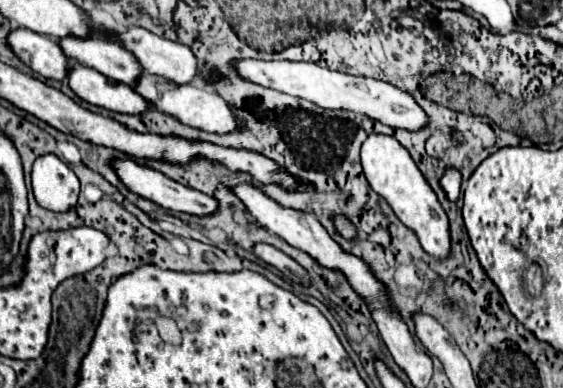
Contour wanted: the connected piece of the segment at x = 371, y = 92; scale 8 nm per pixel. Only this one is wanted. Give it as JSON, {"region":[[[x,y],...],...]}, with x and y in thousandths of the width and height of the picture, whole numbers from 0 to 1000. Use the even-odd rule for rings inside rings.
{"region":[[[426,155],[416,160],[426,196],[433,196],[444,211],[540,253],[547,263],[558,263],[572,278],[586,284],[625,284],[636,294],[647,294],[661,309],[671,309],[696,330],[718,330],[718,335],[750,335],[760,325],[760,294],[742,273],[742,263],[732,253],[728,237],[710,232],[689,211],[647,201],[647,196],[622,196],[593,180],[568,175],[561,165],[544,160],[512,160],[512,155],[487,155],[487,160],[465,160],[465,155]]]}

